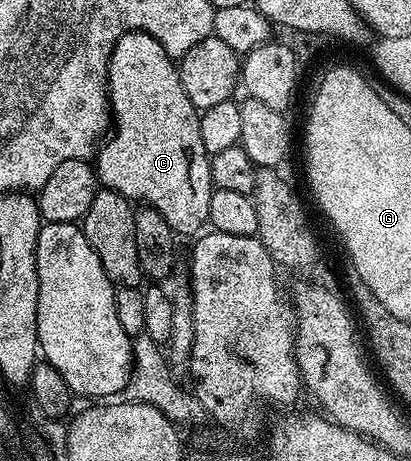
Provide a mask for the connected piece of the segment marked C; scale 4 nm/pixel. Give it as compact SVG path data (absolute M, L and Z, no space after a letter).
M128 31L118 37L108 62L108 106L110 134L101 142L94 156L99 186L117 191L129 201L152 207L166 219L177 236L195 236L201 230L199 227L208 223L210 197L214 190L208 164L210 156L206 145L202 145L200 112L190 97L186 97L186 89L182 89L177 64L157 39L150 37L150 33Z

